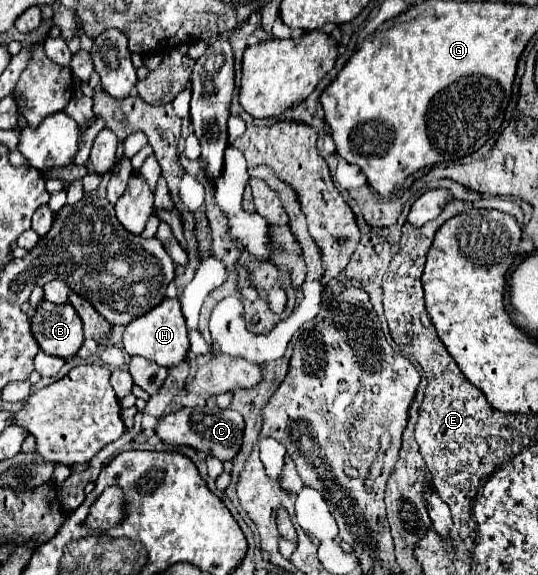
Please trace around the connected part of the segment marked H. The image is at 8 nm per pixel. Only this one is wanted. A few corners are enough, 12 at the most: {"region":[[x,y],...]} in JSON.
{"region":[[179,300],[129,322],[123,348],[163,368],[189,352]]}

